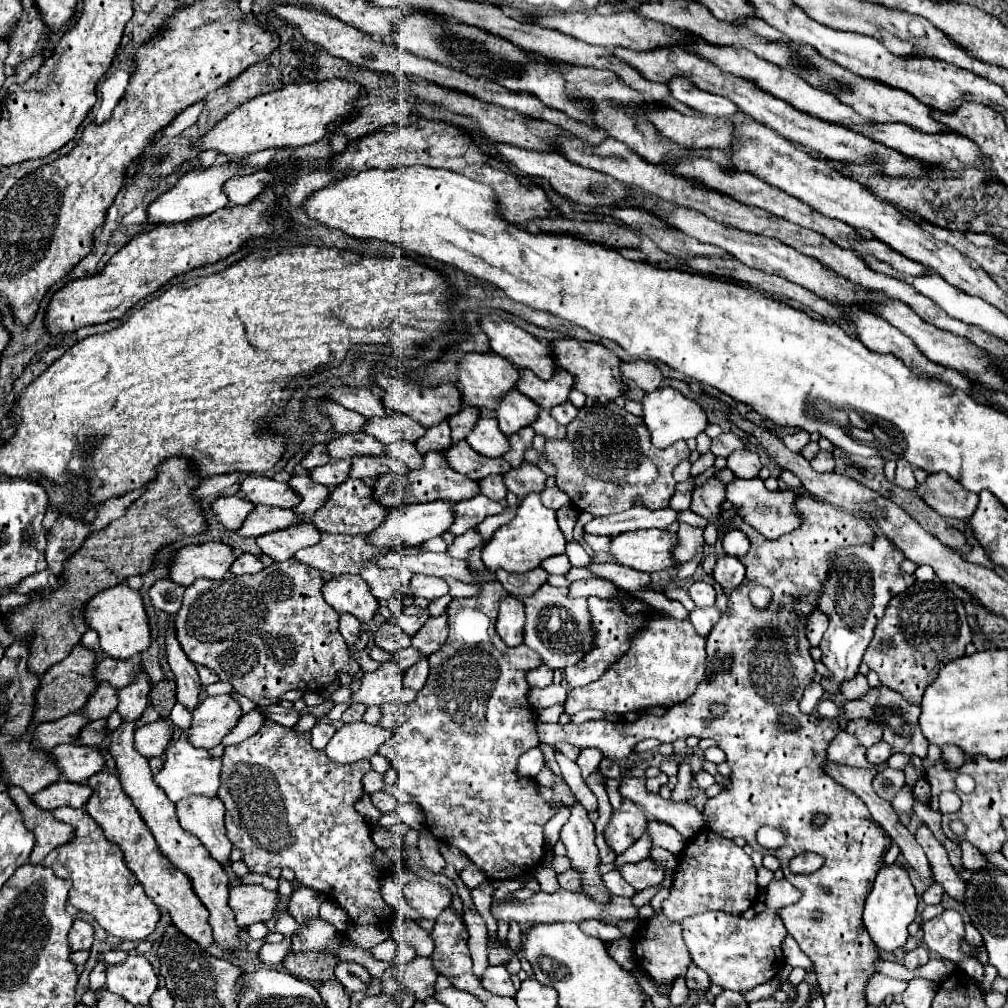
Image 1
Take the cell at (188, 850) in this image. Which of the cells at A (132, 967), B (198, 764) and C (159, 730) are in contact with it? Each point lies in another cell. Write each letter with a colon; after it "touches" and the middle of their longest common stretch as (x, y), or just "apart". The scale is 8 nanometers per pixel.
A: apart
B: touches (162, 789)
C: touches (135, 747)

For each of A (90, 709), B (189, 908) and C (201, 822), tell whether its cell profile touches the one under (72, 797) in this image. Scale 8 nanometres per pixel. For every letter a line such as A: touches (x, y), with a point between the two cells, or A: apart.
A: apart
B: touches (89, 795)
C: apart

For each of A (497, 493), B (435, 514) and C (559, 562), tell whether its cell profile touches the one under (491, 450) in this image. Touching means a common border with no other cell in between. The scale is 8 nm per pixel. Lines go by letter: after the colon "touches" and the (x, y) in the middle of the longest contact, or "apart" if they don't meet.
A: apart
B: apart
C: apart

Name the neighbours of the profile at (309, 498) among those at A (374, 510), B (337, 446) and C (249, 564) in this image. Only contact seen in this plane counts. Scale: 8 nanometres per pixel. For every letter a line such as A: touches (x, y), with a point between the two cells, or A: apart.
A: touches (320, 505)
B: apart
C: apart

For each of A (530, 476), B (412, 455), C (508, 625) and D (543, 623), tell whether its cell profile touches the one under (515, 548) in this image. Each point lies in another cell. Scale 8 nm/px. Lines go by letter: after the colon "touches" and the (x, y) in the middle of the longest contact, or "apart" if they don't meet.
A: touches (529, 493)
B: apart
C: apart
D: apart

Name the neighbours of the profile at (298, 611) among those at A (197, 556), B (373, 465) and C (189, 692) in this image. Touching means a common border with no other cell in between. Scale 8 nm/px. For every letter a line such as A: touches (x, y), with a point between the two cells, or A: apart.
A: touches (207, 578)
B: apart
C: touches (181, 645)

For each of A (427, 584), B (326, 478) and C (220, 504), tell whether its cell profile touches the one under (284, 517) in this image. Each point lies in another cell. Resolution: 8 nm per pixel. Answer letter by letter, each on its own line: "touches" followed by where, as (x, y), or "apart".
A: apart
B: apart
C: touches (245, 519)

